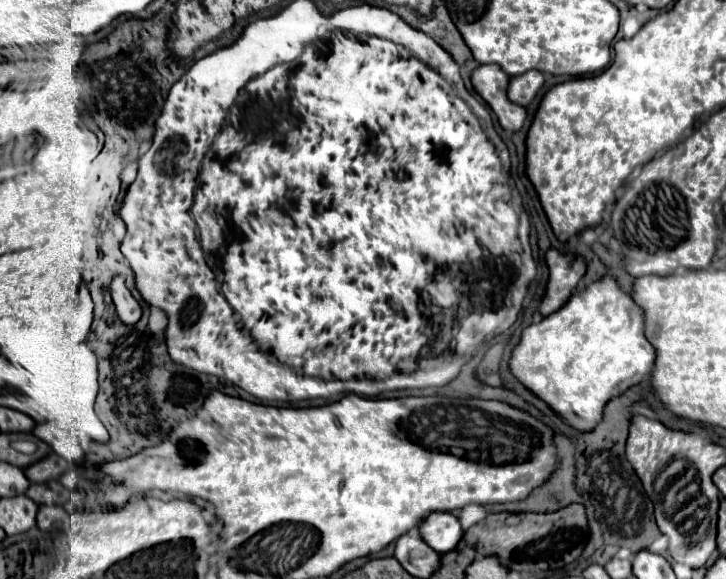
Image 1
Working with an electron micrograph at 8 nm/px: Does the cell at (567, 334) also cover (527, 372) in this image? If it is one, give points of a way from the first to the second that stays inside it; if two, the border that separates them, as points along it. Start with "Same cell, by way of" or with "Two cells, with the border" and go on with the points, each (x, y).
Same cell, by way of (542, 354)

